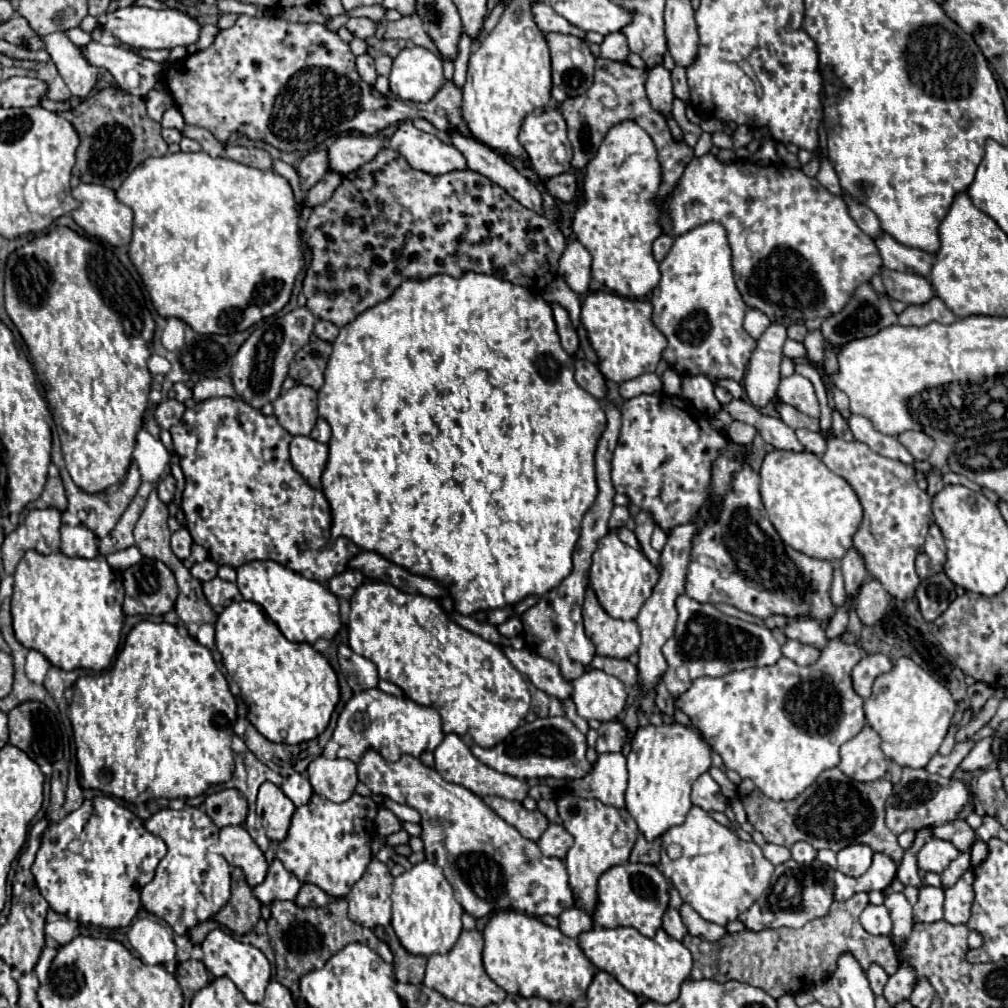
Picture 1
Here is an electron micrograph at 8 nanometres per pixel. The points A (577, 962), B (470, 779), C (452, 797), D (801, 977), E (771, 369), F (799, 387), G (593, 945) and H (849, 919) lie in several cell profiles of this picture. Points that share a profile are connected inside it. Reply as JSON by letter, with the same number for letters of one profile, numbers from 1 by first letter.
{"A":1,"B":2,"C":3,"D":4,"E":5,"F":6,"G":7,"H":4}

